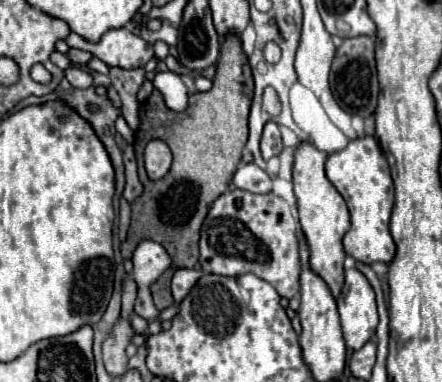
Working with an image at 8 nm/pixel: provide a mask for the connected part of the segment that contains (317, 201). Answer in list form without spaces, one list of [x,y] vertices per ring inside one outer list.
[[[301,144],[295,152],[293,164],[293,190],[299,210],[299,224],[303,230],[303,238],[309,248],[309,268],[327,284],[333,298],[341,296],[341,286],[345,282],[345,250],[343,250],[343,236],[349,230],[349,210],[341,194],[335,186],[327,180],[323,164],[327,154],[319,152],[313,144]]]

